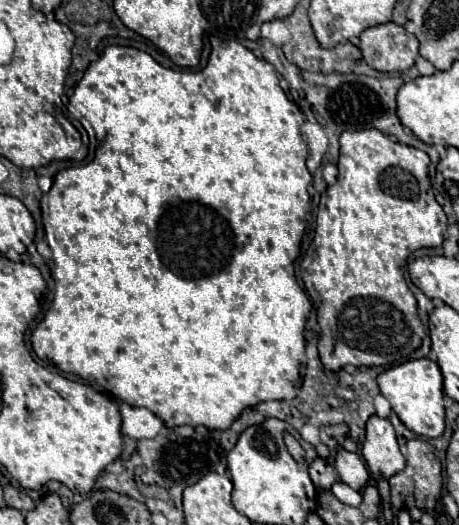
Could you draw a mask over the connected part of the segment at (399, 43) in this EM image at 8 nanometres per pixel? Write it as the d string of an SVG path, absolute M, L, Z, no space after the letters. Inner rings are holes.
M394 22L366 28L360 34L364 60L382 72L408 70L418 58L418 40Z

